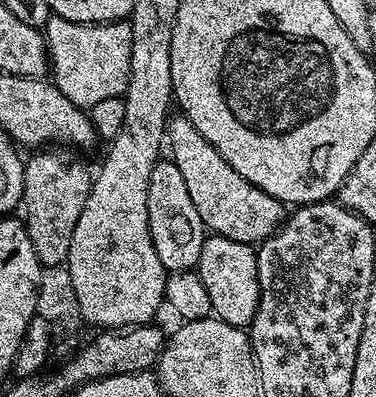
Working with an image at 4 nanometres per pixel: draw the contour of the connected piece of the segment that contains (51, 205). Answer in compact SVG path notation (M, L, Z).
M50 147L35 153L38 154L25 162L22 171L22 205L26 209L24 223L36 247L38 262L43 267L61 266L72 247L72 231L76 231L80 211L84 211L84 203L88 203L92 169L78 158L81 156L77 152L66 147Z

